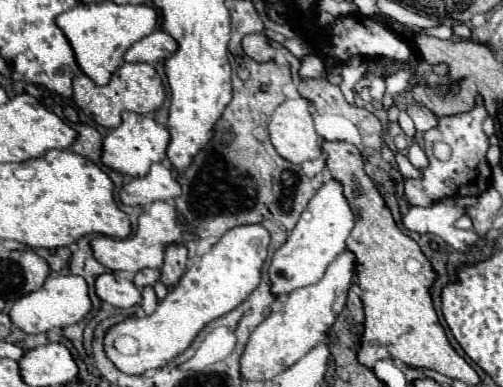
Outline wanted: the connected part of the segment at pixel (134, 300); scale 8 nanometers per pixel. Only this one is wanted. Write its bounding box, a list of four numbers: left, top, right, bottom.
[97,273,141,309]

